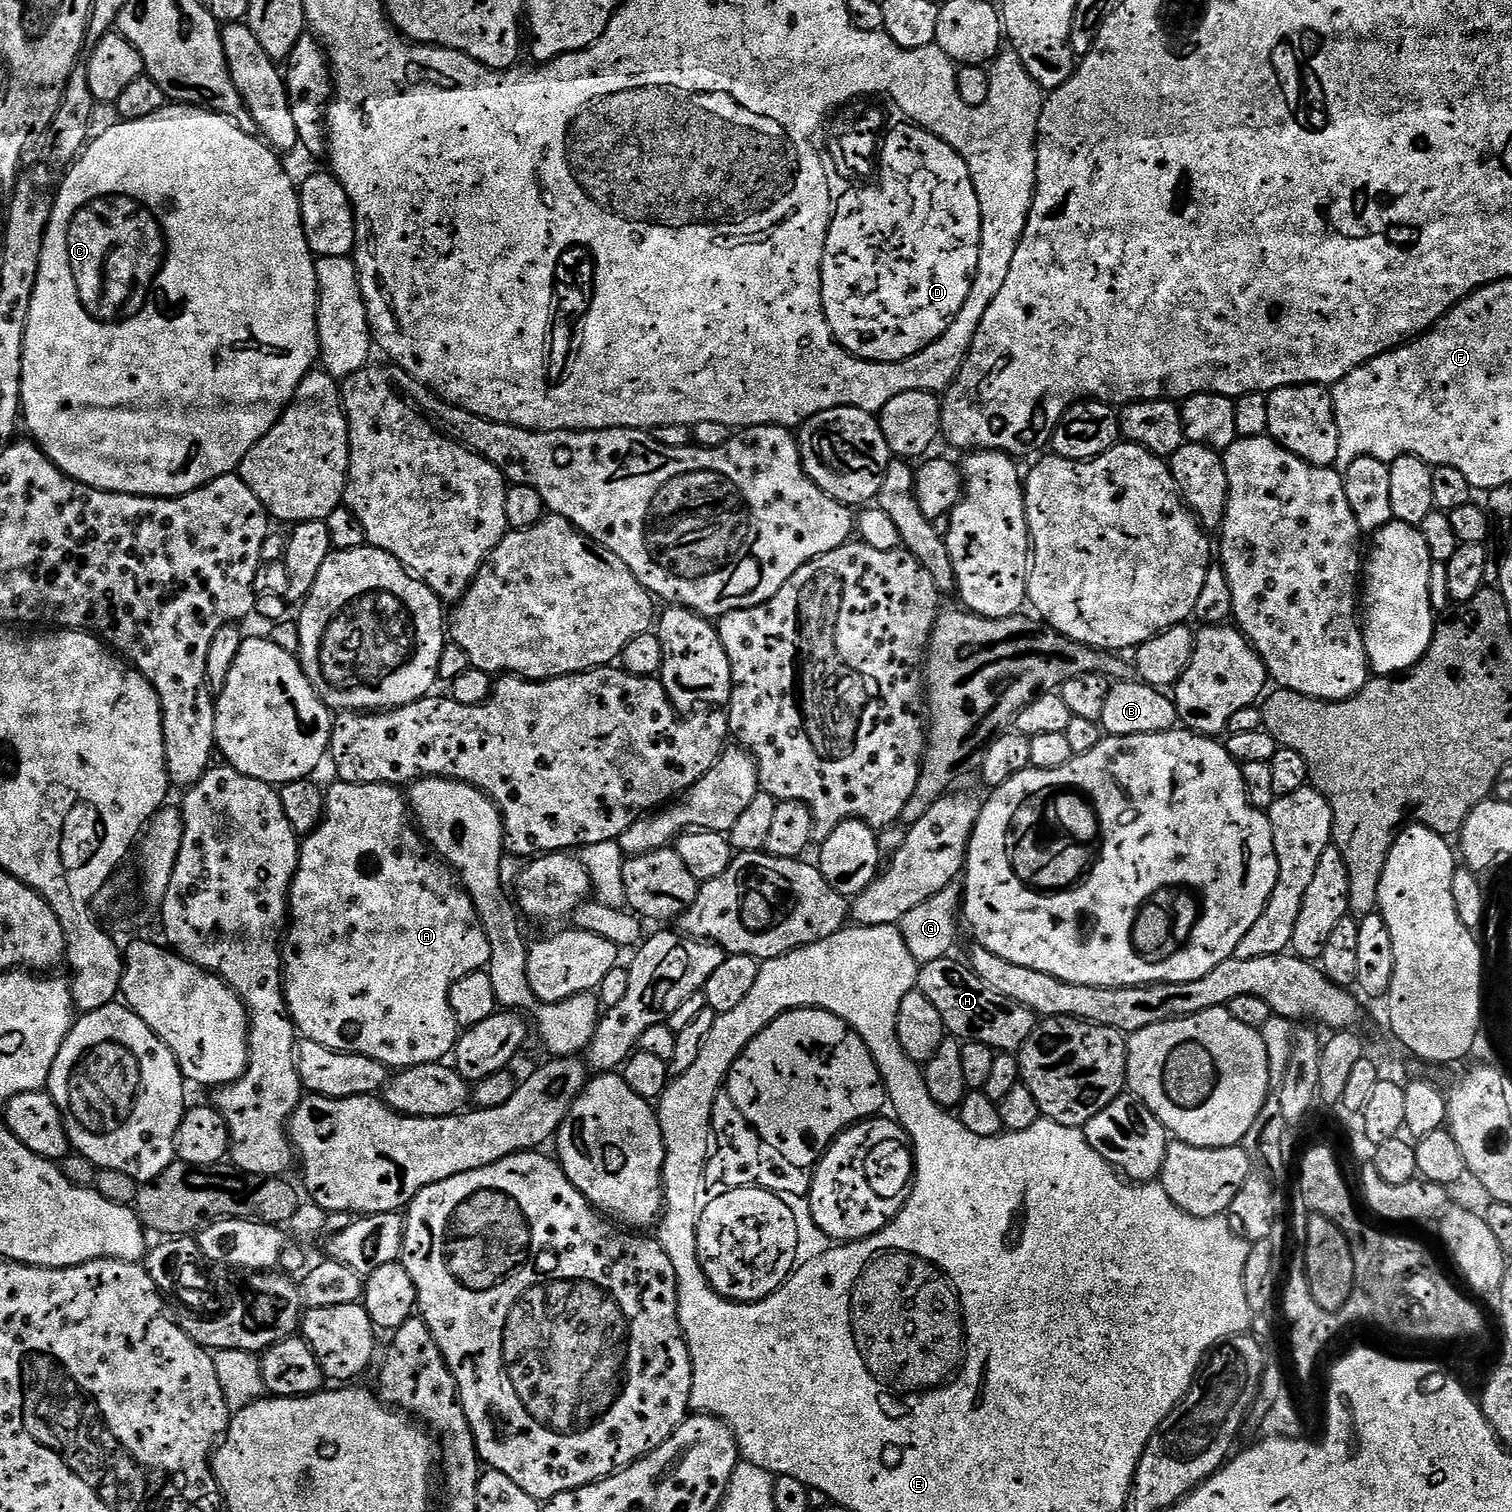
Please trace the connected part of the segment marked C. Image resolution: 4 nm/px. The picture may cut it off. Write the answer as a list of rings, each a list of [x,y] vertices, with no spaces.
[[[168,102],[168,103],[165,103],[165,106],[164,106],[164,108],[163,108],[163,109],[162,109],[162,110],[158,110],[158,114],[149,114],[149,115],[148,115],[148,117],[147,117],[147,118],[138,118],[138,119],[137,119],[137,120],[121,120],[121,122],[120,122],[120,124],[119,124],[119,125],[118,125],[118,126],[114,126],[114,127],[112,127],[112,128],[111,128],[111,130],[110,130],[110,131],[108,131],[108,132],[107,132],[107,133],[106,133],[106,134],[102,134],[102,138],[98,138],[98,139],[97,139],[97,140],[93,140],[93,141],[91,141],[91,143],[89,143],[89,145],[88,145],[88,147],[87,147],[87,148],[85,148],[85,149],[84,149],[84,151],[83,151],[83,152],[81,152],[81,153],[80,153],[80,155],[79,155],[79,157],[78,157],[78,159],[77,159],[77,160],[76,160],[76,161],[75,161],[75,163],[73,163],[73,164],[72,164],[72,165],[71,165],[71,167],[69,167],[69,168],[68,168],[68,169],[67,169],[67,171],[65,171],[65,172],[64,172],[64,173],[63,173],[63,176],[64,176],[64,175],[65,175],[65,176],[64,176],[64,181],[62,181],[62,182],[61,182],[61,184],[60,184],[60,193],[58,193],[58,194],[57,194],[57,193],[55,193],[55,196],[54,196],[54,199],[53,199],[53,201],[52,201],[52,213],[51,213],[51,214],[50,214],[50,222],[49,222],[49,223],[48,223],[48,229],[47,229],[47,230],[46,230],[46,234],[45,234],[45,235],[44,235],[44,245],[43,245],[43,246],[42,246],[42,262],[41,262],[41,263],[40,263],[40,269],[39,269],[39,270],[38,270],[38,286],[34,286],[34,302],[30,302],[30,318],[29,318],[29,319],[28,319],[28,325],[27,325],[27,326],[26,326],[26,338],[25,338],[25,339],[24,339],[24,349],[23,349],[23,350],[22,350],[22,378],[21,378],[21,379],[20,379],[20,406],[21,406],[21,409],[22,409],[22,420],[23,420],[23,423],[25,423],[25,422],[26,422],[26,423],[28,423],[28,428],[29,428],[29,430],[30,430],[30,431],[32,431],[32,436],[31,436],[31,439],[32,439],[32,440],[33,440],[33,441],[35,441],[35,443],[37,443],[37,444],[39,444],[39,446],[40,446],[40,449],[41,449],[41,450],[42,450],[42,451],[43,451],[43,452],[45,452],[45,454],[46,454],[46,455],[48,455],[48,456],[49,456],[49,458],[51,458],[51,459],[52,459],[52,460],[53,460],[53,461],[54,461],[54,463],[56,463],[56,465],[58,465],[58,466],[59,466],[59,468],[61,468],[61,469],[62,469],[62,470],[63,470],[63,472],[65,472],[65,473],[66,473],[66,474],[67,474],[67,476],[69,476],[69,478],[70,478],[70,479],[72,479],[72,480],[77,480],[77,481],[78,481],[78,482],[79,482],[79,483],[80,483],[80,484],[85,484],[85,485],[86,485],[86,486],[90,486],[90,487],[91,487],[91,488],[97,488],[97,489],[98,489],[98,490],[102,490],[102,491],[103,491],[103,492],[121,492],[121,493],[122,493],[122,494],[130,494],[130,495],[131,495],[131,496],[158,496],[158,497],[161,497],[161,498],[171,498],[171,497],[174,497],[174,496],[184,496],[184,495],[186,495],[186,493],[188,493],[188,492],[193,492],[193,491],[194,491],[194,490],[198,490],[198,489],[199,489],[199,488],[201,488],[201,487],[202,487],[202,486],[206,486],[206,485],[207,485],[207,484],[209,484],[209,482],[211,482],[211,481],[212,481],[212,480],[216,480],[216,479],[218,479],[218,478],[219,478],[219,477],[220,477],[220,476],[231,476],[231,475],[233,475],[233,473],[235,473],[235,472],[236,472],[236,471],[237,471],[237,469],[239,469],[239,467],[240,467],[240,463],[242,463],[242,461],[243,461],[243,460],[244,460],[244,459],[245,459],[245,458],[246,458],[246,454],[247,454],[247,453],[248,453],[248,451],[249,451],[249,450],[250,450],[250,449],[251,449],[251,448],[253,448],[253,447],[254,447],[254,446],[255,446],[255,444],[256,444],[256,443],[257,443],[257,442],[259,442],[259,440],[261,440],[261,438],[263,438],[263,436],[264,436],[264,435],[266,435],[266,434],[267,434],[267,433],[268,433],[268,432],[269,432],[269,431],[270,431],[270,429],[271,429],[271,428],[273,428],[273,426],[275,426],[275,424],[276,424],[276,423],[277,423],[277,422],[279,422],[279,421],[280,421],[280,415],[281,415],[281,414],[283,414],[283,413],[284,413],[284,411],[286,411],[286,409],[288,409],[288,404],[289,404],[289,402],[290,402],[290,401],[292,401],[292,399],[293,399],[293,398],[295,398],[295,397],[296,397],[296,391],[297,391],[297,390],[298,390],[298,386],[299,386],[299,385],[300,385],[300,383],[302,383],[302,382],[303,382],[303,381],[304,381],[304,380],[305,380],[305,379],[306,379],[306,378],[307,378],[307,376],[308,376],[308,374],[309,374],[309,372],[311,372],[311,371],[313,371],[313,369],[315,369],[315,368],[316,368],[316,367],[317,367],[317,364],[318,364],[318,361],[319,361],[319,359],[320,359],[320,343],[319,343],[319,342],[318,342],[318,322],[317,322],[317,321],[316,321],[316,315],[317,315],[317,314],[318,314],[318,274],[317,274],[317,273],[316,273],[316,262],[317,262],[317,257],[315,257],[315,256],[313,256],[313,254],[312,254],[312,251],[311,251],[311,250],[310,250],[310,246],[309,246],[309,245],[308,245],[308,243],[307,243],[307,242],[306,242],[306,234],[305,234],[305,233],[304,233],[304,227],[303,227],[303,226],[302,226],[302,214],[301,214],[301,213],[300,213],[300,193],[299,193],[299,191],[298,191],[298,184],[297,184],[297,181],[296,181],[296,180],[295,180],[295,179],[294,179],[294,180],[293,180],[293,181],[292,181],[292,180],[291,180],[291,178],[290,178],[290,177],[288,177],[288,172],[287,172],[287,170],[286,170],[286,169],[284,169],[284,168],[283,168],[283,166],[282,166],[282,165],[280,165],[280,160],[279,160],[279,159],[280,159],[280,160],[281,160],[281,157],[280,157],[280,156],[279,156],[279,155],[277,155],[277,153],[276,153],[276,152],[275,152],[275,151],[273,151],[273,149],[272,149],[272,148],[271,148],[271,147],[269,147],[269,145],[268,145],[268,144],[267,144],[267,143],[265,143],[265,141],[264,141],[264,140],[263,140],[263,139],[260,139],[260,138],[257,138],[257,137],[256,137],[256,136],[251,136],[251,135],[250,135],[250,134],[246,134],[246,133],[245,133],[245,132],[243,132],[243,131],[242,131],[242,130],[241,130],[241,128],[239,128],[239,127],[238,127],[238,126],[234,126],[234,122],[233,122],[233,121],[232,121],[232,120],[228,120],[228,119],[227,119],[227,118],[226,118],[226,117],[225,117],[225,116],[220,116],[220,115],[219,115],[219,114],[218,114],[218,113],[216,113],[216,112],[209,112],[209,111],[208,111],[208,109],[207,109],[207,108],[194,108],[194,107],[192,107],[192,105],[191,105],[191,104],[177,104],[177,103],[175,103],[175,102]]]

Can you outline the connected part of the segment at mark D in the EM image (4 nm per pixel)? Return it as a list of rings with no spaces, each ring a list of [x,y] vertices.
[[[900,128],[888,139],[884,152],[883,176],[879,184],[868,188],[865,192],[854,192],[844,196],[840,204],[839,215],[832,227],[832,235],[828,239],[827,260],[824,262],[824,280],[822,282],[822,306],[826,314],[826,322],[830,326],[832,336],[844,349],[859,360],[873,360],[879,364],[897,364],[899,360],[918,354],[926,346],[930,346],[954,322],[958,310],[962,310],[962,302],[970,294],[972,279],[978,266],[978,250],[980,249],[980,207],[978,194],[974,190],[974,182],[969,172],[964,172],[964,164],[944,148],[944,144],[936,144],[936,136],[922,129],[912,132],[912,128]]]

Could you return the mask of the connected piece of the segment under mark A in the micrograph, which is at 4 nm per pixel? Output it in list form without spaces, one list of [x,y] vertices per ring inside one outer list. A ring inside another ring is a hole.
[[[336,782],[336,785],[332,789],[327,789],[324,798],[323,819],[321,819],[320,825],[310,835],[303,837],[300,846],[300,864],[296,868],[296,873],[292,879],[290,923],[286,929],[286,943],[283,945],[282,955],[284,957],[284,997],[288,1000],[288,1015],[291,1016],[293,1024],[296,1025],[299,1035],[303,1039],[313,1040],[322,1046],[332,1048],[335,1052],[353,1052],[359,1056],[374,1058],[378,1062],[387,1064],[389,1069],[392,1070],[413,1068],[419,1064],[434,1064],[453,1055],[458,1039],[458,1025],[454,1018],[454,1010],[450,1010],[450,990],[452,989],[452,983],[456,980],[466,978],[466,974],[487,969],[488,963],[491,962],[490,942],[488,941],[484,925],[479,920],[479,914],[476,912],[474,902],[462,887],[451,865],[433,851],[431,845],[422,835],[420,828],[414,823],[414,816],[410,811],[409,801],[406,799],[405,793],[399,787],[390,784],[345,784],[343,782]]]

